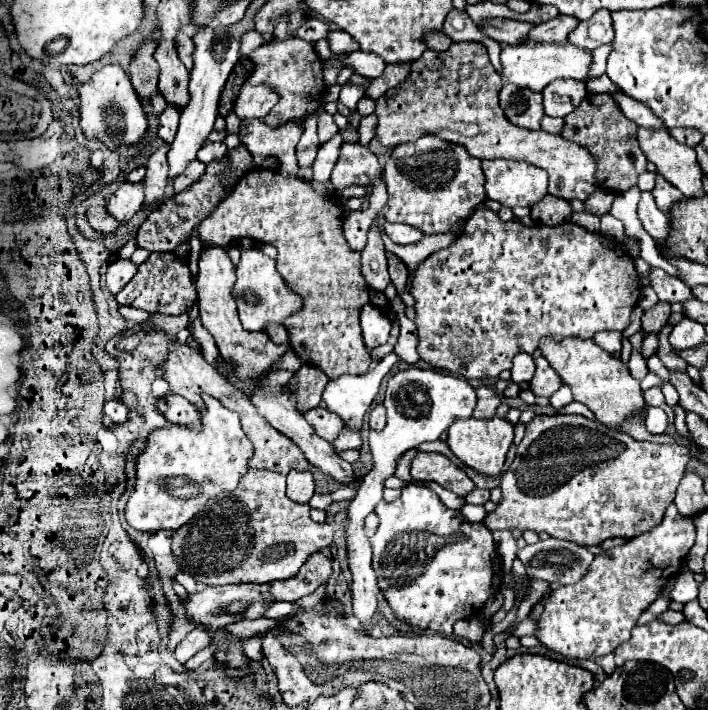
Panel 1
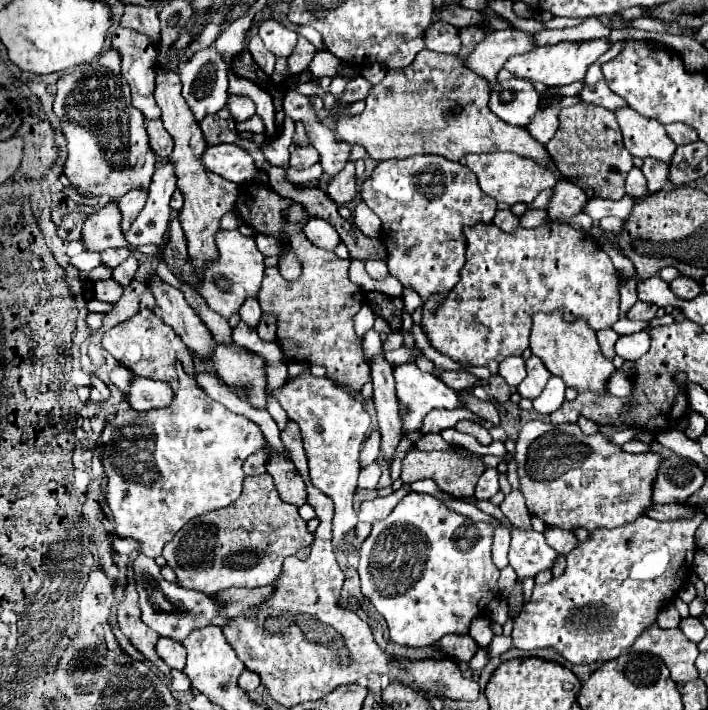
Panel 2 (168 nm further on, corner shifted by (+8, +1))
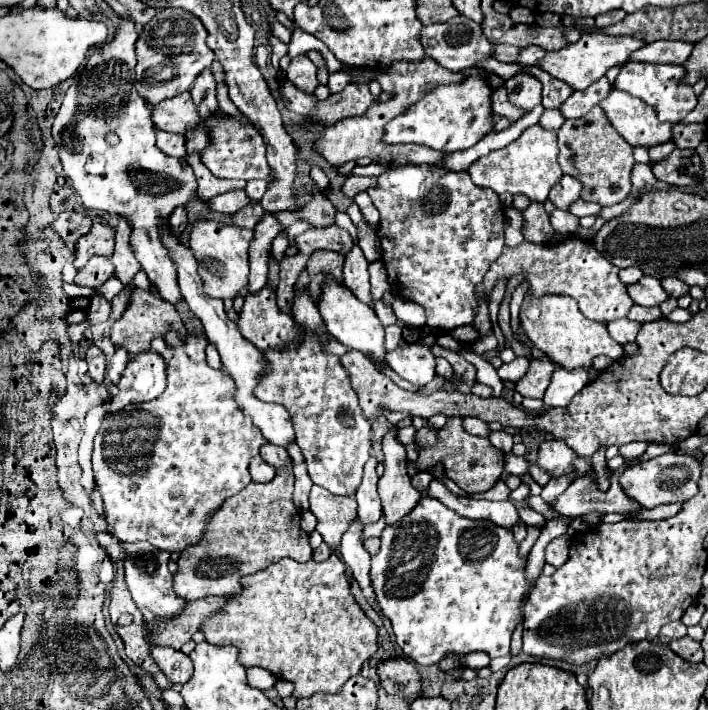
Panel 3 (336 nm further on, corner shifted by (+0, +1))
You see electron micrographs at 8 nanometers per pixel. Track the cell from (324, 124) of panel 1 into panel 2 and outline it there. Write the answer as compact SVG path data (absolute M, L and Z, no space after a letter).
M306 145L306 147L296 147L292 151L292 157L290 157L290 165L294 169L304 169L304 167L310 167L318 161L318 153L312 145Z

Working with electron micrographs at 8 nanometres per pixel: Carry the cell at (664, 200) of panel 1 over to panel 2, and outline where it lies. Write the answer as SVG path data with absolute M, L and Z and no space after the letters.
M644 161L642 171L646 175L648 181L648 193L656 193L660 189L666 187L666 183L670 183L668 179L668 165L660 163L660 161Z

